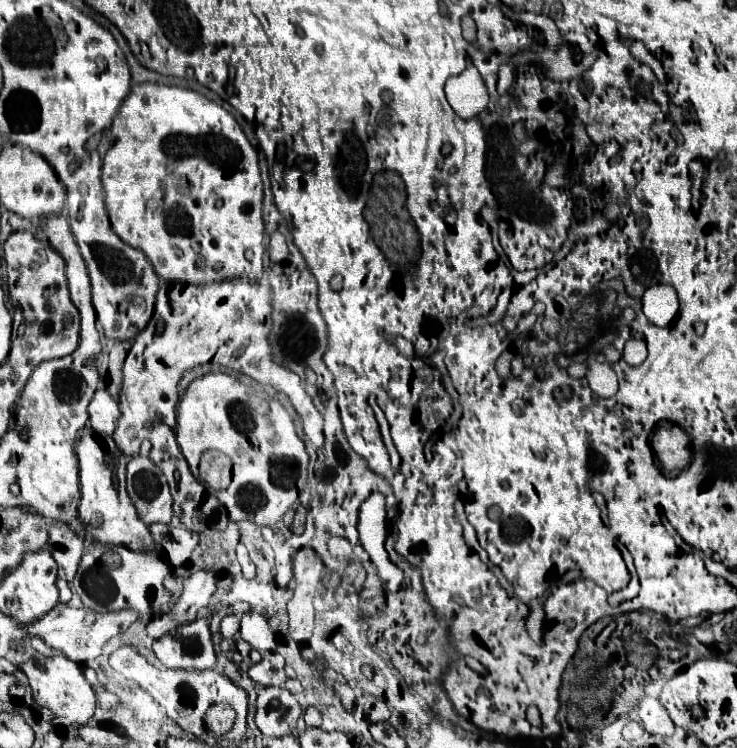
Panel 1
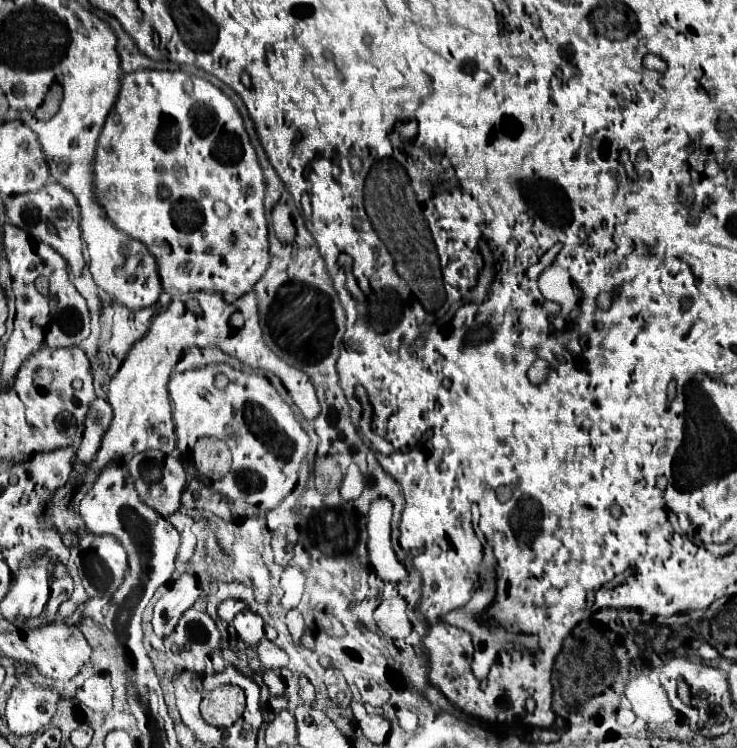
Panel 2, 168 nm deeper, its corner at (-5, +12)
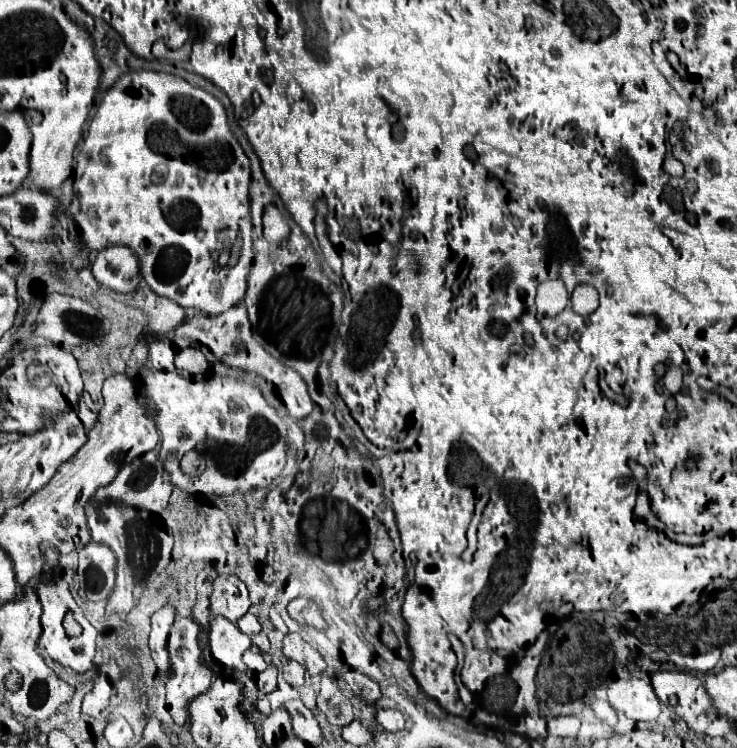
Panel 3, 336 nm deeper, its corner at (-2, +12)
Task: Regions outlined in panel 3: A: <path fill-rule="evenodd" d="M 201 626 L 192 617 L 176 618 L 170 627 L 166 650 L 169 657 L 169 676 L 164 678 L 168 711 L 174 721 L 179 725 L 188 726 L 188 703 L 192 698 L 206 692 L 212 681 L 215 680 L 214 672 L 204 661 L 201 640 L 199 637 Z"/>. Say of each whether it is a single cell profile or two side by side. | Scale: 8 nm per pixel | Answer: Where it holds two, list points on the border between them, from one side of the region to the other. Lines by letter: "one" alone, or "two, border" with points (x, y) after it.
A: one

